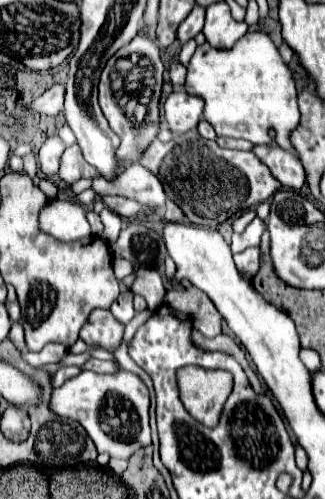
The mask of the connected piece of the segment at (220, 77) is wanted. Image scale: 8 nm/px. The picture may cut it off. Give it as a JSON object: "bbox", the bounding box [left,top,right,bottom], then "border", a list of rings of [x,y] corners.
{"bbox":[184,31,300,155],"border":[[[248,31],[232,49],[214,49],[208,43],[200,45],[188,65],[188,75],[184,83],[184,91],[190,95],[198,95],[206,101],[204,107],[204,119],[214,127],[218,137],[234,137],[234,139],[248,139],[254,145],[266,143],[266,133],[270,127],[274,127],[280,147],[288,149],[298,155],[292,145],[288,143],[288,133],[298,125],[300,111],[298,111],[298,93],[292,79],[290,69],[284,65],[276,45],[264,31]]]}

